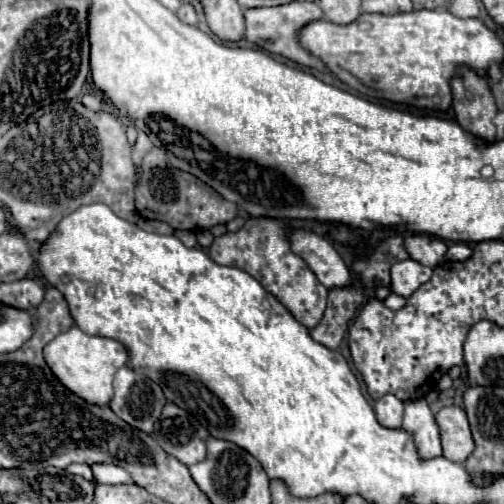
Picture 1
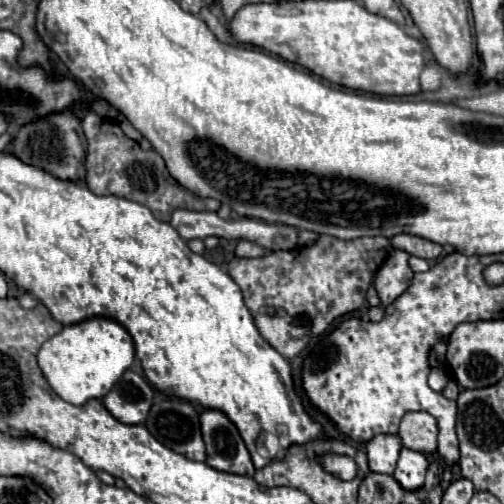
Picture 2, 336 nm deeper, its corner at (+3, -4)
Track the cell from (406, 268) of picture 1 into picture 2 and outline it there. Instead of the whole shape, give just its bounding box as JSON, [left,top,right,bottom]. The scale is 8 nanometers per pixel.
[376,251,412,303]

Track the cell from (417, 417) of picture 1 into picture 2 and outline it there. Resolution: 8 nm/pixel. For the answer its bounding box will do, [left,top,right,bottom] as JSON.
[394,449,428,491]

